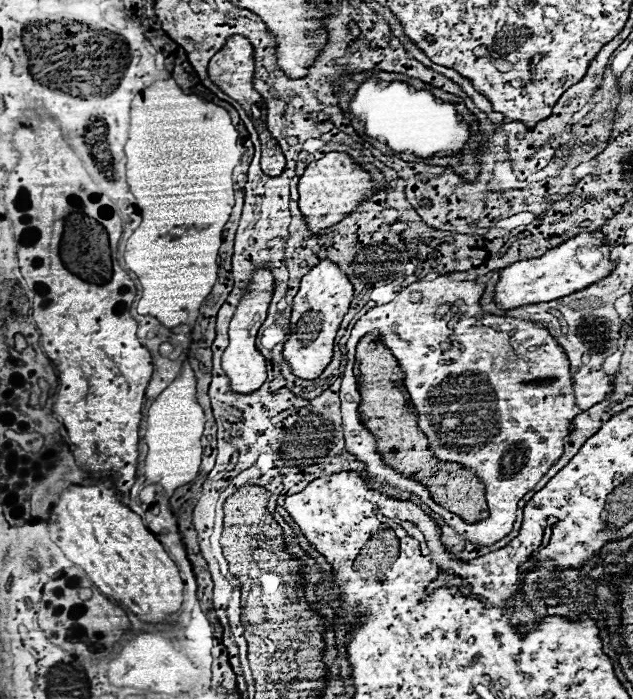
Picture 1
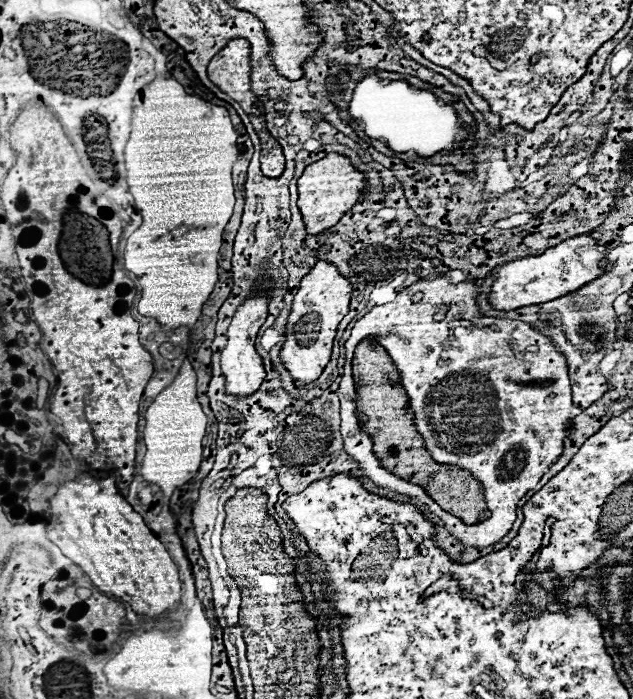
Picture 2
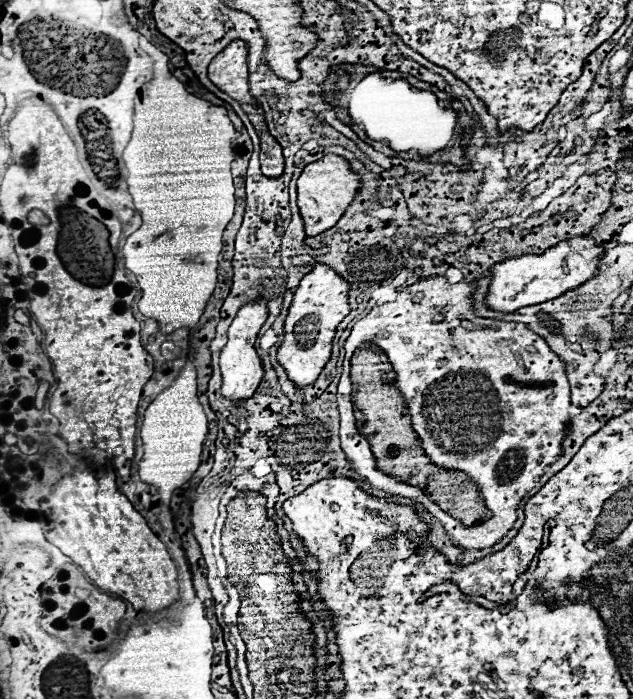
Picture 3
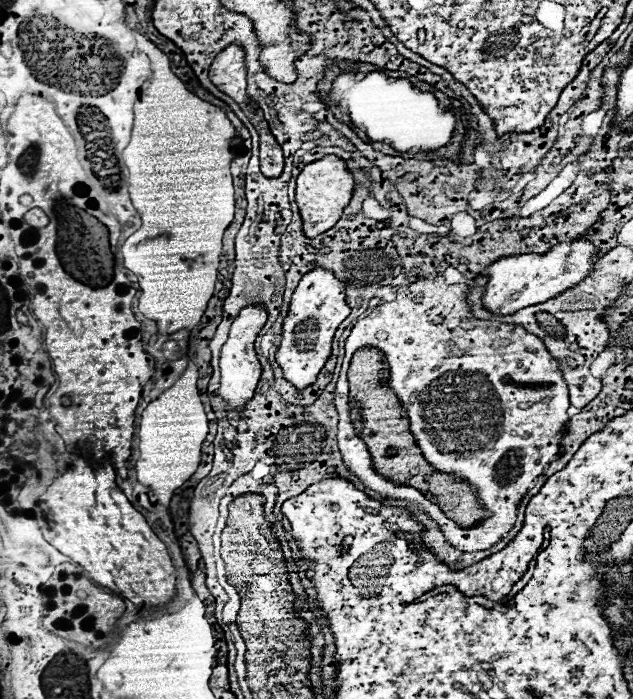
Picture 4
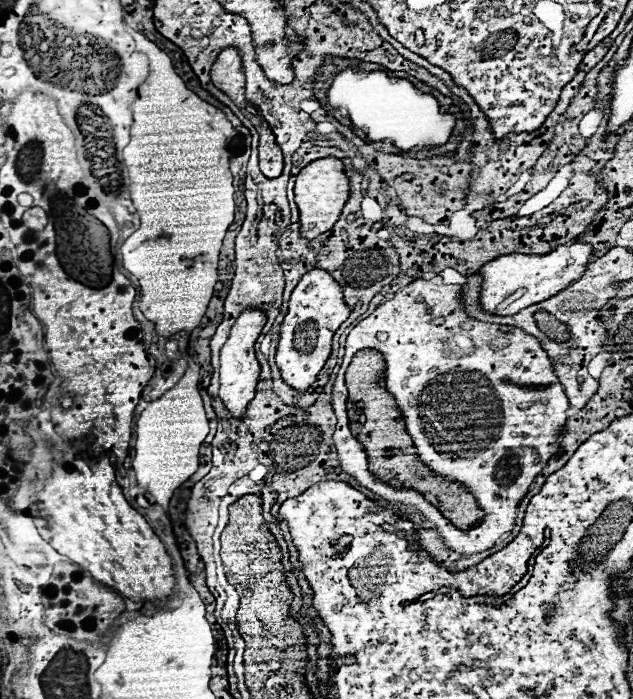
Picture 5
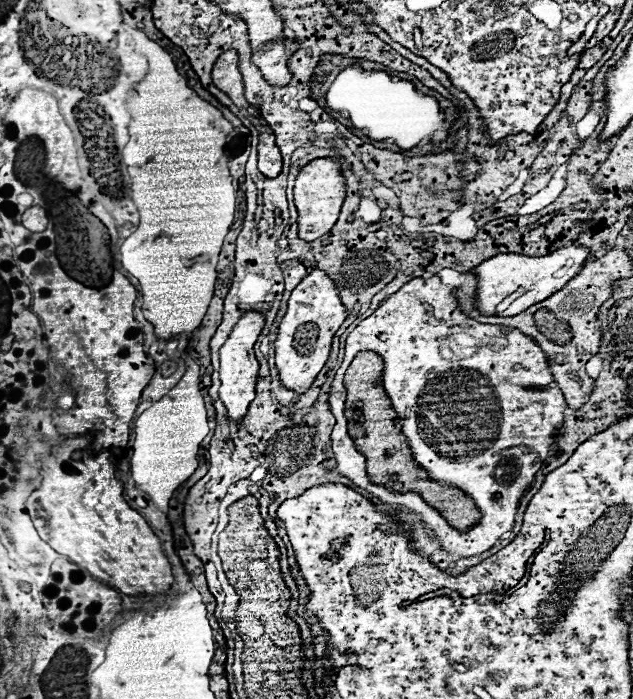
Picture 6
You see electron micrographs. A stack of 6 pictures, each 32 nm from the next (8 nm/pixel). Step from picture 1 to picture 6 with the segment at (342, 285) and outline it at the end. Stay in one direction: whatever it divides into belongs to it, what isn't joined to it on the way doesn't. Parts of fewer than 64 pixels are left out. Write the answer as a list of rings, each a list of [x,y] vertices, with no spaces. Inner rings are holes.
[[[312,270],[292,292],[286,314],[280,322],[278,336],[274,342],[274,358],[278,376],[284,388],[304,394],[312,386],[314,378],[322,370],[330,354],[330,342],[340,324],[346,320],[346,308],[340,302],[336,284],[322,272]]]

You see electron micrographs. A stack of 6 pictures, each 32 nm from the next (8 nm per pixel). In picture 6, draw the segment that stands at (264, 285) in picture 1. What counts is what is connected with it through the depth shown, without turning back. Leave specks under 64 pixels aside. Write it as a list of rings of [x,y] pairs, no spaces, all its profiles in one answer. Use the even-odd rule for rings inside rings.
[[[246,312],[244,318],[238,320],[234,326],[230,338],[220,348],[220,400],[228,408],[228,420],[242,422],[242,418],[248,412],[250,402],[254,400],[254,388],[258,378],[258,362],[254,356],[254,342],[258,340],[260,332],[264,328],[264,316],[260,312]]]

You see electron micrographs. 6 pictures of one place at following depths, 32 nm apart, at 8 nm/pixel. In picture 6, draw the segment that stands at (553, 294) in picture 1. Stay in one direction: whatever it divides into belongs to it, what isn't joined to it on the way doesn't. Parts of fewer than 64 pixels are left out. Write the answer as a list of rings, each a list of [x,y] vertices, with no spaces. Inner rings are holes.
[[[578,244],[572,246],[564,246],[558,248],[556,252],[548,254],[548,256],[522,256],[522,254],[496,254],[488,260],[484,260],[480,266],[476,266],[472,270],[472,274],[476,274],[478,278],[478,286],[476,286],[476,298],[474,298],[474,306],[480,308],[482,314],[496,314],[496,316],[512,316],[512,314],[520,314],[520,310],[526,310],[542,300],[546,300],[548,296],[552,296],[554,292],[562,290],[566,286],[566,282],[570,278],[574,278],[586,258],[588,258],[590,250]],[[516,290],[524,290],[522,296],[518,296],[506,310],[496,312],[496,306],[508,298],[512,292]]]

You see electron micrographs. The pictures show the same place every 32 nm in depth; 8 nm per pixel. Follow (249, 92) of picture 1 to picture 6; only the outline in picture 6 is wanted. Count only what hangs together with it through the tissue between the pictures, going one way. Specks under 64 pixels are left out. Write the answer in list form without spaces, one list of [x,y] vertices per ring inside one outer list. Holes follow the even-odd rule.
[[[234,50],[224,52],[214,68],[212,68],[212,80],[216,84],[216,88],[220,88],[224,94],[228,94],[232,98],[232,102],[240,108],[246,110],[248,102],[242,96],[244,94],[244,86],[242,86],[242,76],[238,72],[238,54]]]

